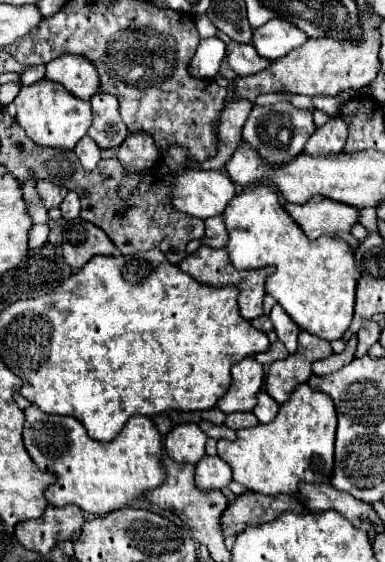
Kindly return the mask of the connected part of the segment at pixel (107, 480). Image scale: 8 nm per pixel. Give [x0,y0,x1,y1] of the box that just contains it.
[24,405,166,515]

